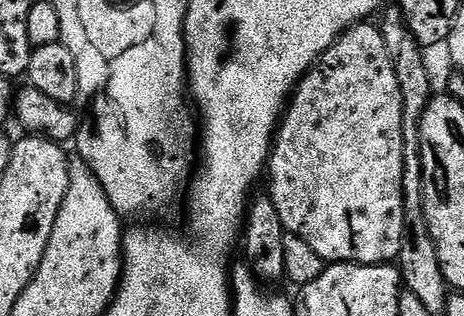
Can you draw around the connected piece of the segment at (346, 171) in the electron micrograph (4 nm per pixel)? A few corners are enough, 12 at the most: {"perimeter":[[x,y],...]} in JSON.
{"perimeter":[[383,31],[303,75],[269,196],[324,263],[403,243],[403,100]]}

